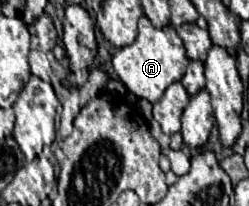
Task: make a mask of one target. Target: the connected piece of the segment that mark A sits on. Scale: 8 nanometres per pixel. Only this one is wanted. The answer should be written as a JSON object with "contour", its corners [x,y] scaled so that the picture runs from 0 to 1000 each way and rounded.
{"contour":[[[570,83],[554,112],[554,150],[562,160],[530,218],[506,218],[458,257],[450,316],[474,383],[514,422],[514,442],[530,442],[562,481],[627,500],[659,461],[675,413],[739,374],[739,345],[755,325],[755,277],[739,218],[723,209],[723,180],[691,131],[618,141],[610,112],[586,83]]]}

